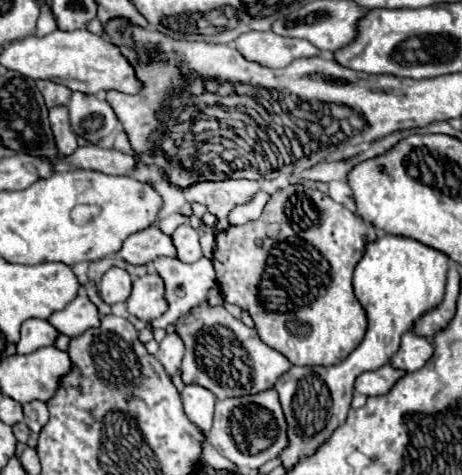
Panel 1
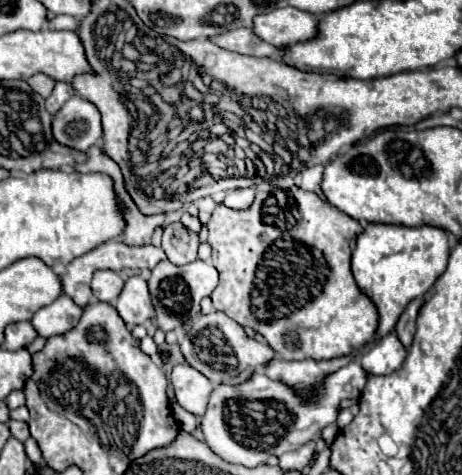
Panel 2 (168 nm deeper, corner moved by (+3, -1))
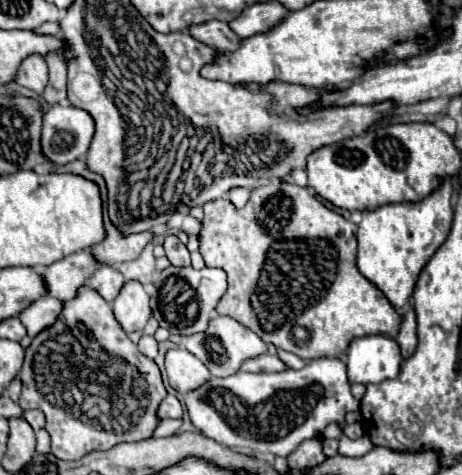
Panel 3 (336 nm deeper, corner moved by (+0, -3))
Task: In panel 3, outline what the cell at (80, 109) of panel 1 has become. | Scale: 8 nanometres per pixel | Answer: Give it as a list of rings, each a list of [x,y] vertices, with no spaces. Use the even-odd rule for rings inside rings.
[[[53,105],[43,115],[43,155],[55,165],[65,165],[75,159],[81,159],[89,149],[93,133],[95,123],[87,111],[71,105]]]

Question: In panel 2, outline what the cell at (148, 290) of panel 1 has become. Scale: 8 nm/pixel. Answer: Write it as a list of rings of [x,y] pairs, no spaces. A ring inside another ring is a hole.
[[[134,275],[124,283],[124,289],[116,303],[116,311],[126,321],[128,327],[142,325],[144,321],[154,319],[156,313],[150,301],[148,283],[140,275]]]

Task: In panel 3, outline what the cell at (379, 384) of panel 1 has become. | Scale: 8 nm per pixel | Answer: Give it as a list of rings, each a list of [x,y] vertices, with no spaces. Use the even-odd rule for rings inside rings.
[[[315,359],[299,371],[285,369],[279,373],[243,373],[237,371],[229,377],[211,377],[207,383],[195,391],[183,395],[191,423],[209,439],[223,443],[227,447],[237,447],[251,453],[273,453],[287,457],[295,447],[311,437],[319,437],[327,423],[337,421],[345,427],[345,413],[357,411],[359,401],[351,395],[347,381],[347,367],[341,359]]]

